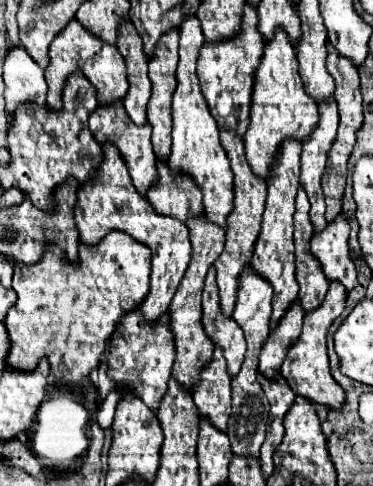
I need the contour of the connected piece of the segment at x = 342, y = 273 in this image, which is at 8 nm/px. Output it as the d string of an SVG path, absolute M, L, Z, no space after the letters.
M343 213L311 237L311 253L321 261L327 279L341 281L347 291L357 285L357 271L349 251L349 221Z

